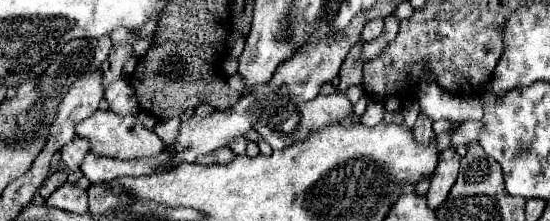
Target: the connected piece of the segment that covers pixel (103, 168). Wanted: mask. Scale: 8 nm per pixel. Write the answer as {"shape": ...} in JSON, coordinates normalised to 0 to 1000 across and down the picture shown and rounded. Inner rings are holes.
{"shape":[[[295,688],[280,724],[207,724],[207,715],[185,715],[175,697],[160,697],[145,751],[149,787],[171,833],[171,824],[204,824],[218,796],[265,796],[280,787],[305,733],[305,697]]]}

